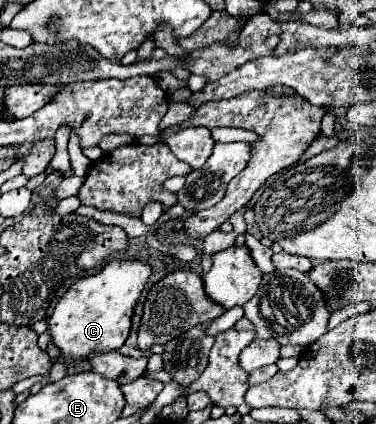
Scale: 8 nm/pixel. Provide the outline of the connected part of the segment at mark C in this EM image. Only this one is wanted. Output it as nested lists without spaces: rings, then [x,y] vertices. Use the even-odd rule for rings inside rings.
[[[112,260],[102,272],[88,278],[78,278],[66,296],[56,304],[48,320],[52,344],[64,358],[72,360],[118,350],[128,338],[132,310],[148,276],[150,266],[138,260]]]

